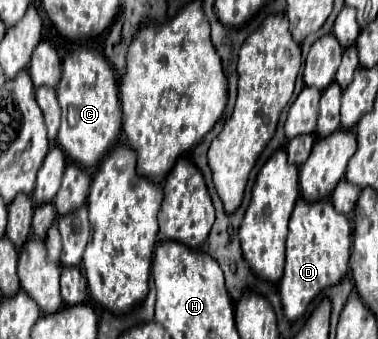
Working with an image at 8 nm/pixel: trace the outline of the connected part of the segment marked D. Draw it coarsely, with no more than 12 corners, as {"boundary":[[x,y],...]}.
{"boundary":[[297,201],[279,295],[285,319],[349,273],[351,225]]}

